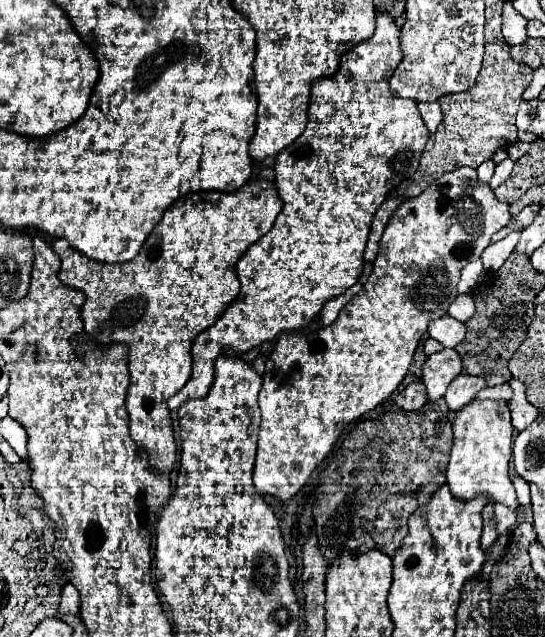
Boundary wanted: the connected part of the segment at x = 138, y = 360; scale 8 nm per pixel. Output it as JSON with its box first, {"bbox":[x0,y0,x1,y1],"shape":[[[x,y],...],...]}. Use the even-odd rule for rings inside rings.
{"bbox":[52,181,284,473],"shape":[[[248,181],[234,193],[198,191],[184,195],[164,211],[162,221],[152,229],[140,253],[126,263],[102,263],[88,259],[70,247],[66,239],[56,239],[52,245],[56,255],[62,259],[62,269],[58,275],[60,281],[68,287],[86,291],[86,303],[82,305],[86,333],[98,341],[98,345],[128,345],[130,387],[126,395],[126,409],[130,413],[130,435],[148,451],[150,463],[158,467],[160,473],[170,473],[176,461],[176,441],[166,403],[192,375],[192,341],[238,297],[240,281],[236,277],[236,263],[252,243],[272,229],[282,205],[284,203],[272,181]]]}

